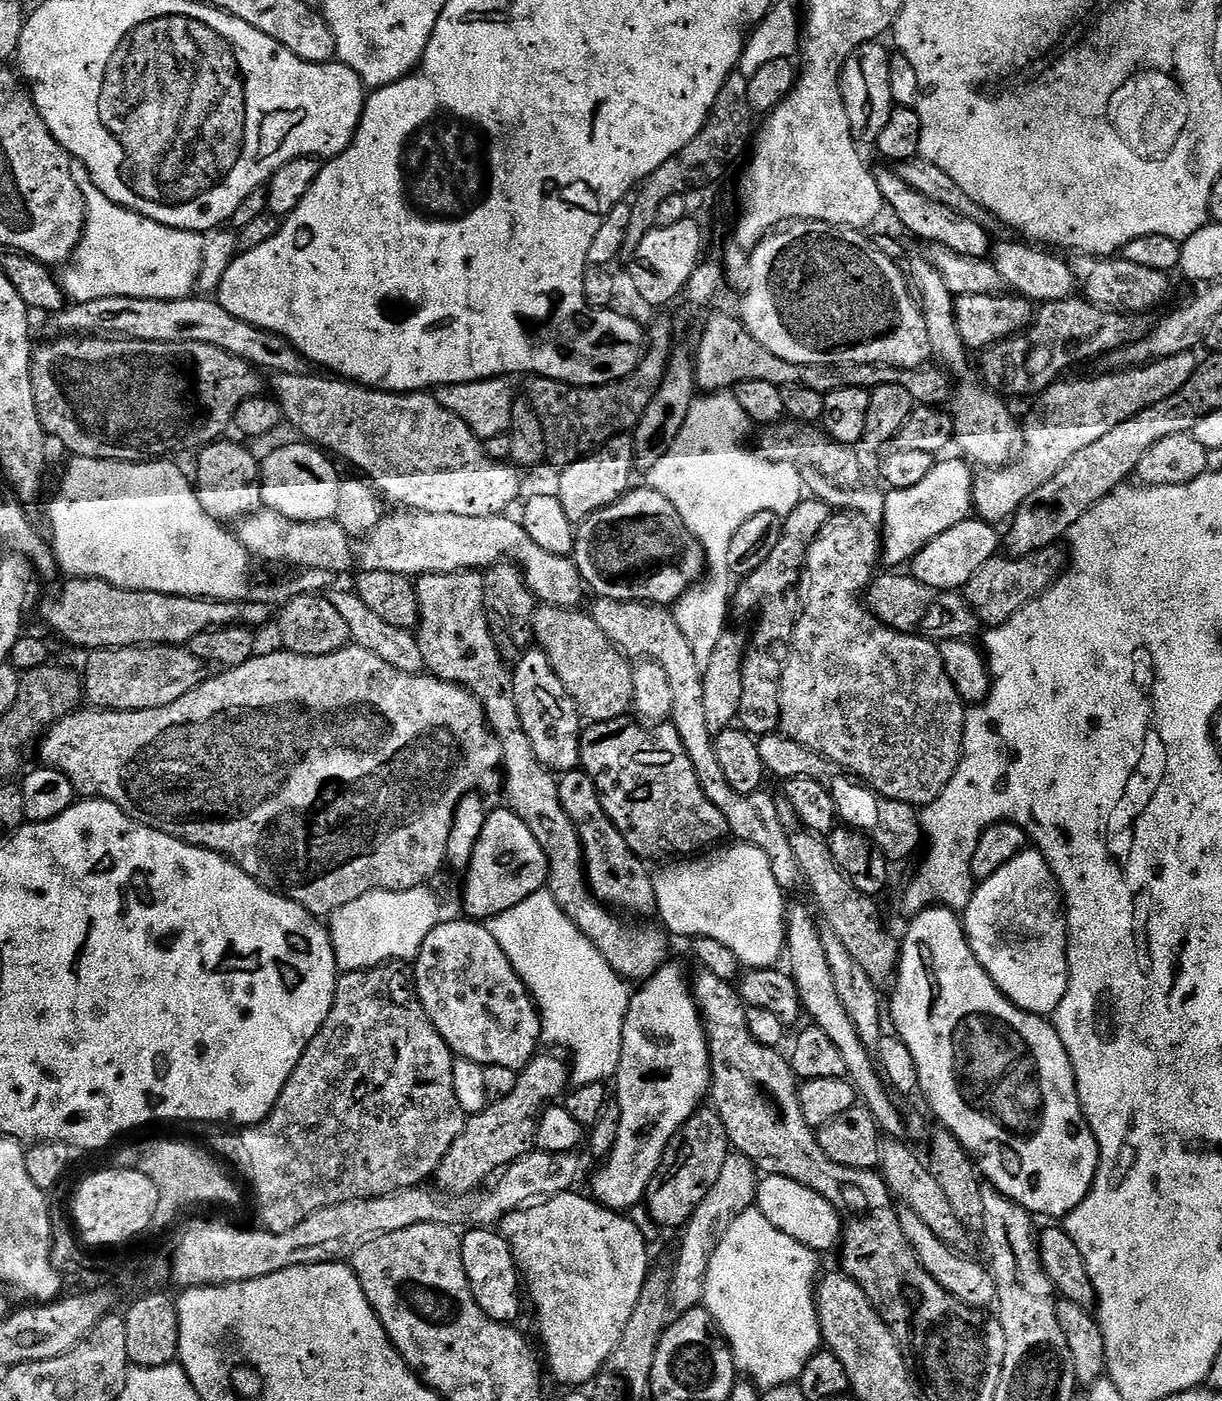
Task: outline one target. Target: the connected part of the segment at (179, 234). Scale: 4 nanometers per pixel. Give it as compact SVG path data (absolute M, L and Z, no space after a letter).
M73 160L70 174L74 174L74 182L78 182L78 190L82 190L84 233L80 238L80 245L76 247L76 253L62 268L64 295L69 301L81 304L111 296L183 300L184 297L193 295L202 266L205 237L201 233L187 232L159 224L128 208L123 208L121 204L115 204L110 198L106 198L106 194L102 194L102 190L98 190L98 186L90 178L82 162Z

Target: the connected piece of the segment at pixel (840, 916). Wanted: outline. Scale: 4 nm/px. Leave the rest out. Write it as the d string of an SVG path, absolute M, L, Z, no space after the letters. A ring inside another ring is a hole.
M788 800L779 801L778 814L782 818L782 826L790 838L790 846L793 847L794 856L798 858L798 864L804 874L803 881L812 886L812 894L820 906L818 912L823 923L833 928L838 938L842 938L842 946L850 950L854 962L858 962L858 966L862 966L862 970L870 974L875 984L891 985L896 979L896 969L900 966L901 941L897 937L895 940L888 933L888 928L880 917L877 901L862 894L862 890L858 890L848 881L838 862L834 862L834 854L826 837L803 824Z

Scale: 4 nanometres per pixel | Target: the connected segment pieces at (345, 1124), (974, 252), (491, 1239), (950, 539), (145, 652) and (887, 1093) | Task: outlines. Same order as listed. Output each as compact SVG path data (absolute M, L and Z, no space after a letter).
M393 962L380 964L376 968L367 968L361 972L345 972L337 979L334 1002L326 1022L308 1043L307 1050L290 1074L282 1094L278 1094L278 1102L274 1102L270 1114L259 1124L244 1126L239 1130L212 1130L208 1136L207 1147L217 1157L225 1156L252 1183L252 1192L256 1195L257 1206L260 1207L259 1223L274 1234L286 1234L286 1230L294 1230L298 1222L306 1222L310 1214L335 1204L389 1196L403 1188L423 1185L427 1181L424 1180L427 1176L428 1179L435 1177L442 1158L450 1150L450 1146L454 1146L458 1134L462 1134L466 1123L466 1113L462 1110L462 1106L458 1106L458 1094L454 1094L453 1059L454 1053L448 1049L442 1034L438 1034L438 1030L430 1022L418 998L416 981L407 963Z
M891 167L875 169L878 190L882 190L882 198L889 213L896 215L896 220L912 236L925 240L928 246L945 248L954 254L962 254L966 258L985 259L993 251L993 237L978 222L965 218L950 210L950 206L942 206L942 202L934 202L926 198L926 194L918 194L918 190L910 190L906 182Z
M472 1226L463 1233L460 1249L462 1266L466 1266L466 1278L470 1282L474 1302L478 1302L480 1309L494 1322L515 1325L516 1319L520 1316L522 1277L516 1269L514 1254L510 1250L508 1239L491 1227Z
M969 518L958 522L958 526L950 526L946 534L938 534L934 542L927 544L910 562L910 575L926 586L934 586L934 590L954 592L963 590L970 578L982 570L982 566L997 555L1002 544L1002 536L993 525L979 518Z
M146 645L134 648L100 648L87 653L88 661L82 667L83 699L88 700L93 709L101 712L137 712L154 710L178 702L182 694L190 694L206 679L206 665L191 653L186 646Z
M789 903L786 908L786 964L788 960L787 967L800 994L800 1005L806 1016L812 1019L809 1021L815 1027L826 1030L830 1042L834 1042L834 1046L842 1050L842 1058L848 1071L847 1079L856 1087L863 1107L869 1108L880 1123L881 1133L892 1138L903 1137L906 1132L905 1117L900 1117L900 1112L892 1101L893 1093L882 1079L869 1045L862 1042L854 1022L850 1022L850 1014L846 1014L846 1006L842 1006L842 1001L838 998L838 990L834 990L834 974L830 974L830 965L826 963L826 949L822 947L821 925L818 923L817 913L813 909L812 912L804 904Z

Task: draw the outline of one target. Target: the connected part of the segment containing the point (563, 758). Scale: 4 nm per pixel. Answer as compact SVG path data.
M533 646L515 661L511 669L514 686L514 703L518 706L518 718L522 718L522 730L538 754L538 762L552 771L553 774L575 772L580 768L580 733L582 717L576 703L566 694L566 686L558 682L550 658Z

